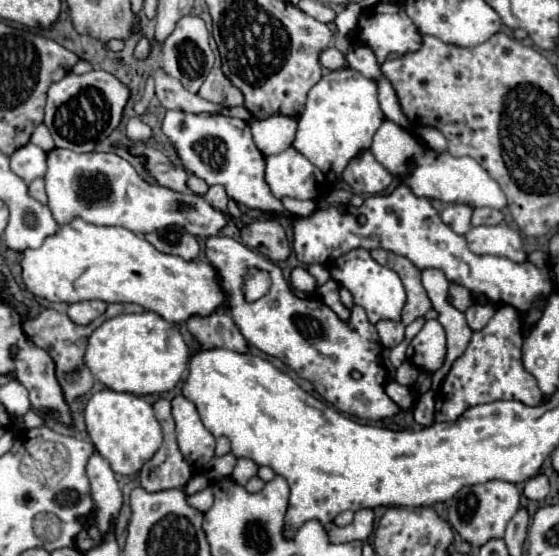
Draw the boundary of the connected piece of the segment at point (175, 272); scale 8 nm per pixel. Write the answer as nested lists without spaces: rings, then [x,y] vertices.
[[[81,218],[59,228],[59,234],[47,238],[47,242],[37,250],[25,250],[21,254],[23,282],[35,296],[47,298],[51,302],[83,302],[83,300],[103,300],[107,304],[133,302],[145,310],[161,314],[167,322],[179,324],[187,322],[191,316],[209,316],[217,308],[227,306],[227,294],[221,288],[217,270],[209,262],[183,260],[173,254],[163,254],[155,250],[143,236],[133,234],[121,226],[95,226]]]

